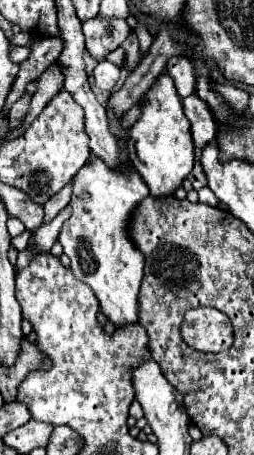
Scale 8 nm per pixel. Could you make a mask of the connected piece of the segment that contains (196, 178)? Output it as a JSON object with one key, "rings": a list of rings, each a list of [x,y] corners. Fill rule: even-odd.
{"rings":[[[197,152],[197,158],[195,158],[195,168],[193,168],[193,172],[189,174],[189,180],[191,180],[191,184],[193,184],[195,190],[207,186],[207,178],[205,178],[203,168],[201,168],[201,164],[199,164],[199,152]]]}

